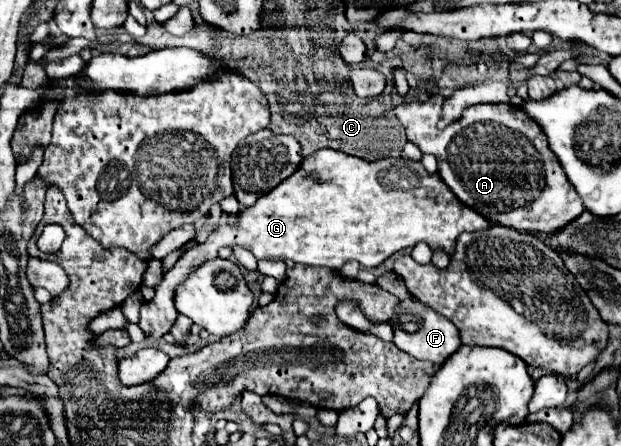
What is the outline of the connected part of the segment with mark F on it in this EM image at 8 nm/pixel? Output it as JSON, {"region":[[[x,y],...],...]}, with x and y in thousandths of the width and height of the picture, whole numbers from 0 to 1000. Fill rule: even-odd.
{"region":[[[671,668],[646,673],[633,700],[633,713],[626,717],[633,744],[636,744],[636,776],[655,794],[662,794],[671,807],[691,807],[700,821],[710,821],[739,776],[739,740],[726,726],[723,713],[713,704],[704,704],[694,686],[675,677]]]}

